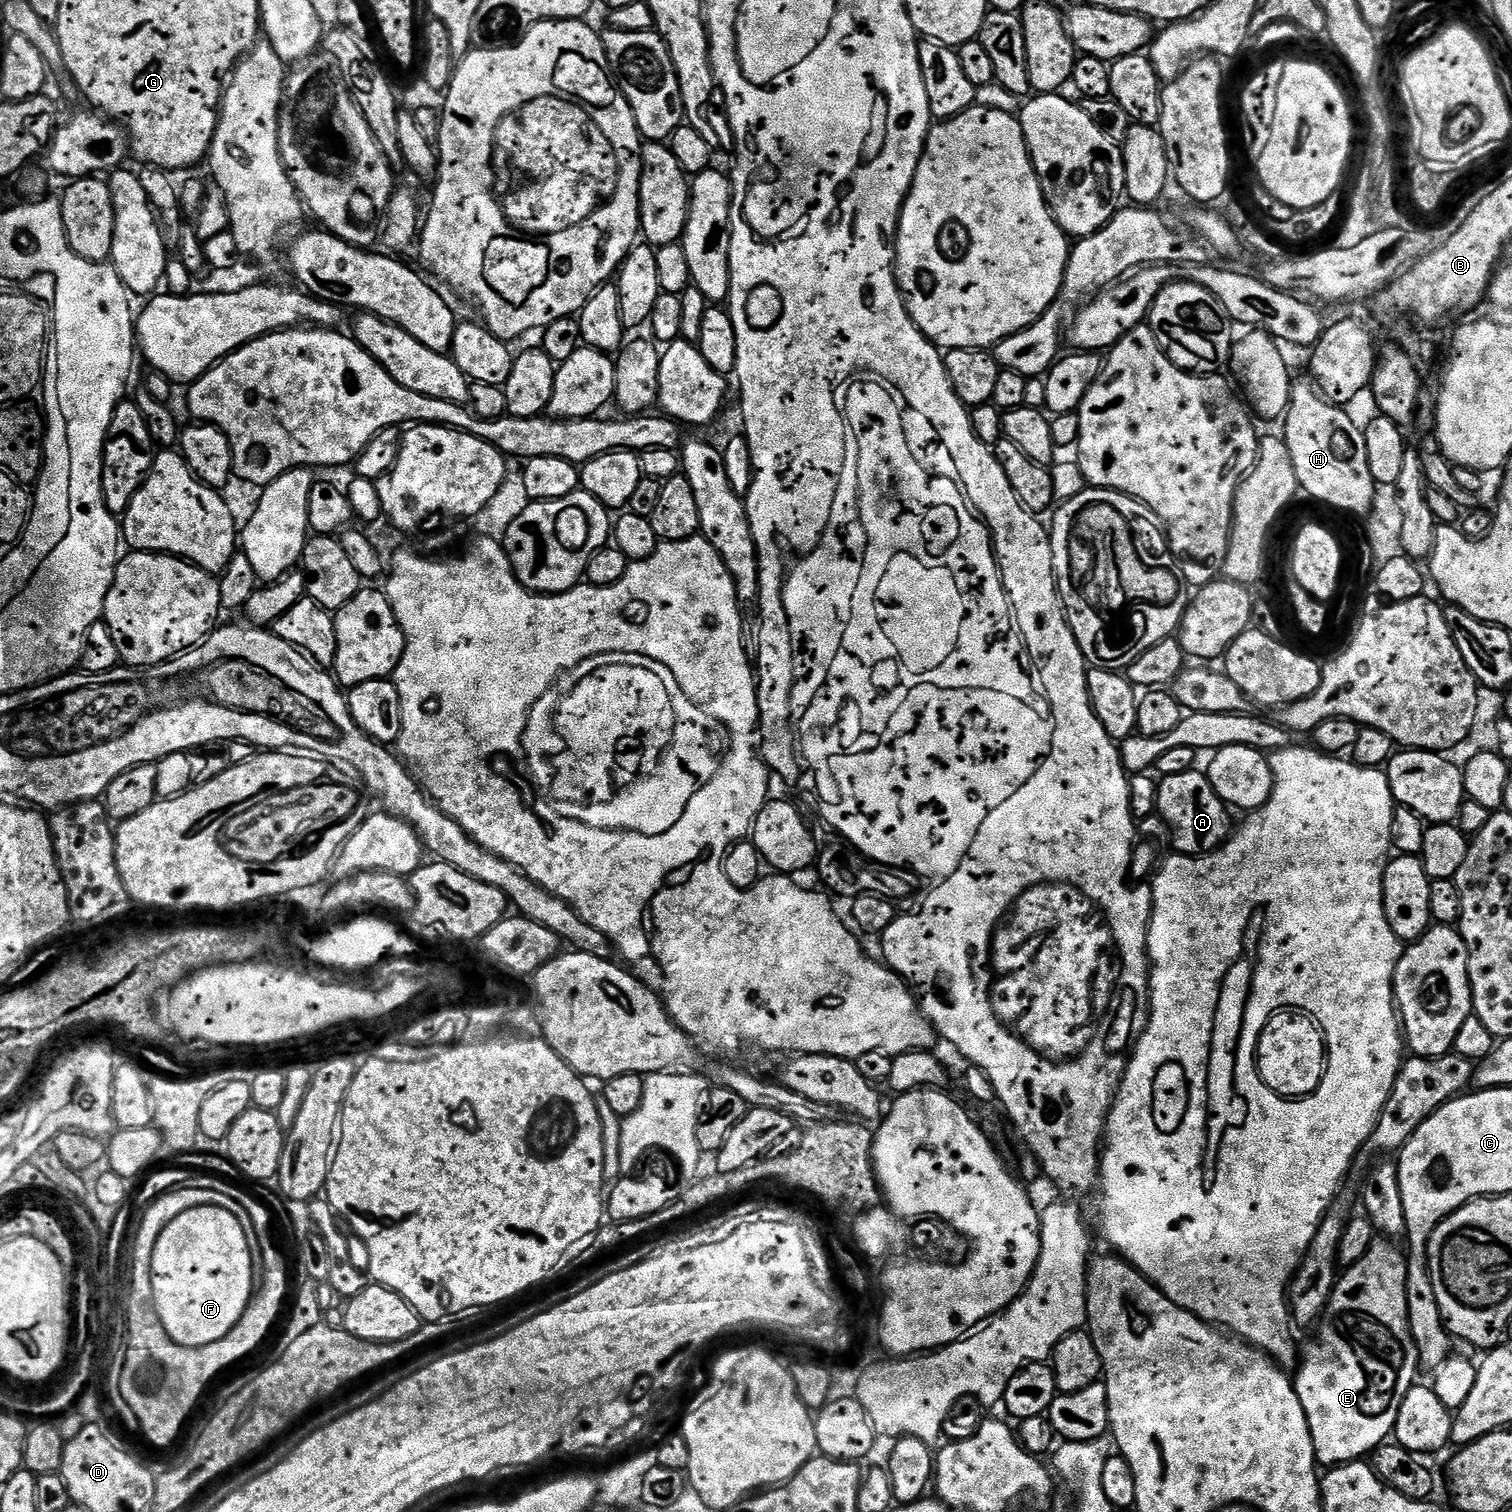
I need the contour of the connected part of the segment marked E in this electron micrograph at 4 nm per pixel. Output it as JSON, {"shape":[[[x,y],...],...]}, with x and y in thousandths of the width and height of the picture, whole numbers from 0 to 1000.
{"shape":[[[911,819],[903,827],[900,833],[894,837],[892,841],[884,847],[884,853],[881,854],[881,858],[878,859],[878,864],[872,874],[873,889],[862,890],[861,896],[858,899],[858,904],[856,907],[857,921],[861,927],[861,933],[864,933],[864,940],[866,943],[866,948],[870,960],[870,967],[873,970],[883,970],[884,968],[892,968],[894,966],[902,966],[905,962],[910,960],[913,955],[916,954],[923,948],[925,933],[927,930],[927,925],[930,925],[931,920],[937,915],[937,905],[939,902],[939,896],[937,892],[937,886],[934,884],[934,878],[931,871],[931,831],[928,827],[923,825],[921,821],[918,819]]]}

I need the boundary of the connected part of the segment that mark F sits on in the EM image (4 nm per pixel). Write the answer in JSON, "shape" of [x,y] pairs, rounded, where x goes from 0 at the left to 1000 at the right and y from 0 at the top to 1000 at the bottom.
{"shape":[[[131,798],[128,800],[123,800],[123,803],[118,803],[118,806],[115,806],[115,808],[112,808],[110,813],[107,813],[104,824],[102,824],[102,858],[99,862],[101,865],[103,864],[102,870],[114,888],[120,889],[120,891],[139,890],[139,888],[144,888],[144,885],[149,885],[149,882],[155,880],[168,856],[168,825],[167,831],[166,825],[167,825],[167,823],[165,822],[165,815],[157,808],[157,806],[155,806],[152,800],[147,800],[144,798]]]}

